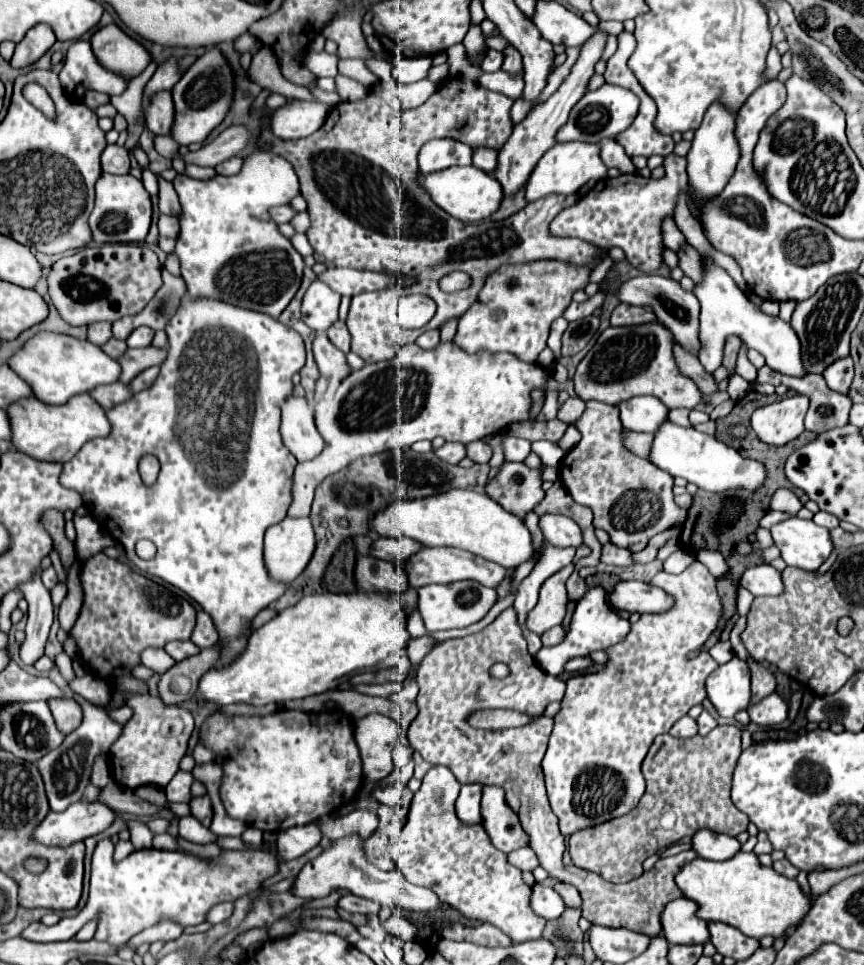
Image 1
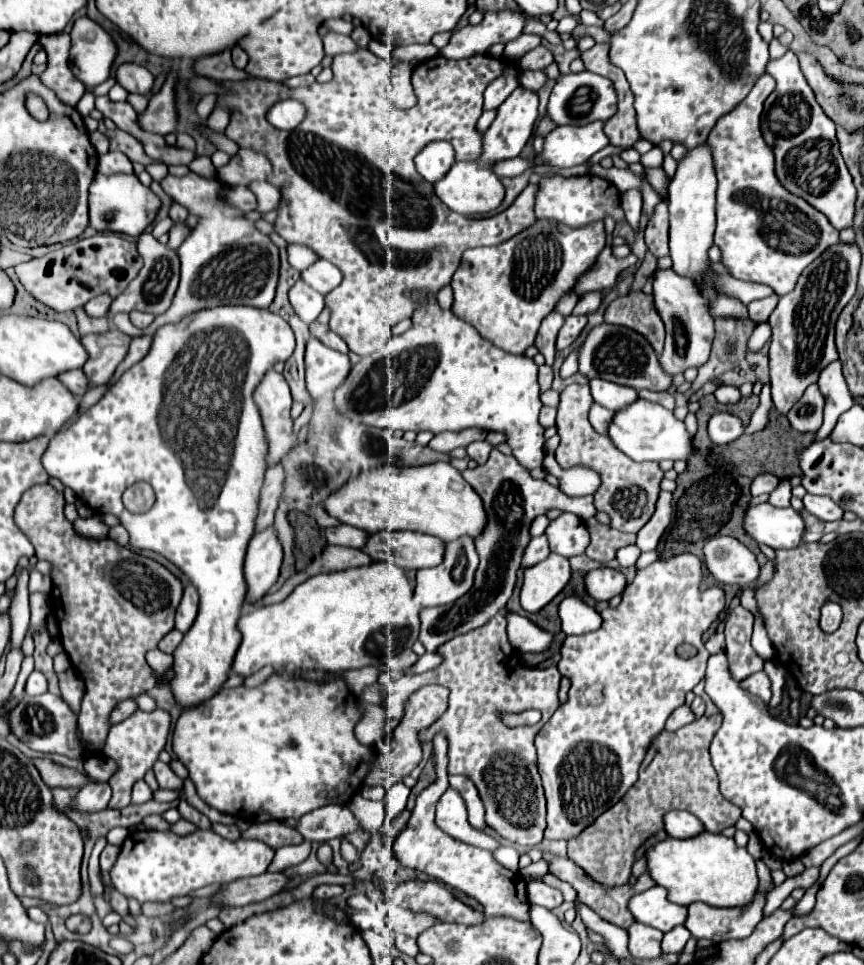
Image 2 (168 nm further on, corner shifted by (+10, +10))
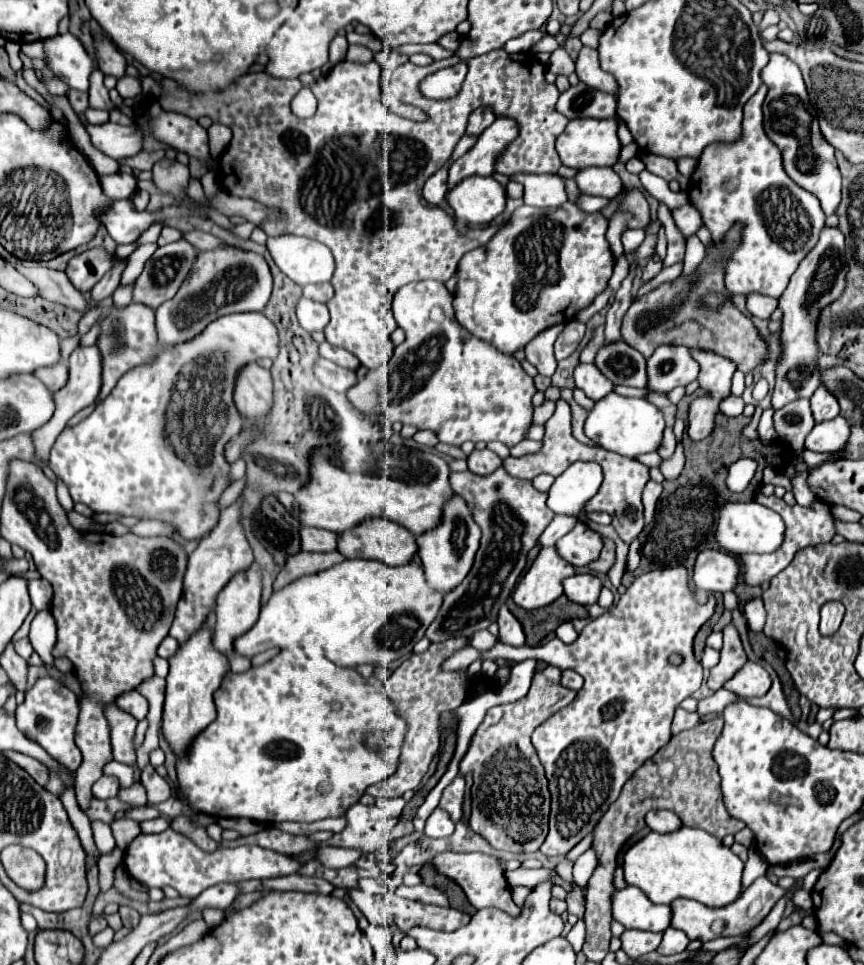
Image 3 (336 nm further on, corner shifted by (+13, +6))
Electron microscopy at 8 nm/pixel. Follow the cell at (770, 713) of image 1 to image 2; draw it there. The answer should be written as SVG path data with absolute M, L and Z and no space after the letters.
M757 671L757 673L749 675L749 677L743 679L739 685L741 685L741 687L747 687L749 693L753 693L753 695L761 697L765 703L769 703L769 699L771 699L771 681L769 681L769 677L765 675L765 671Z

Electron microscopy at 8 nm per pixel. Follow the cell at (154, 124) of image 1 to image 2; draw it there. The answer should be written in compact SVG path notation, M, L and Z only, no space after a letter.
M123 63L115 71L115 79L119 81L121 87L125 87L131 93L141 93L147 95L153 87L153 75L135 63Z

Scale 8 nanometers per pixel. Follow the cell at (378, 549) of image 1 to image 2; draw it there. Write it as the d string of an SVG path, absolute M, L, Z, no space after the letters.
M337 525L331 529L323 529L323 537L329 545L343 545L343 547L355 547L361 549L367 541L367 533L349 525Z

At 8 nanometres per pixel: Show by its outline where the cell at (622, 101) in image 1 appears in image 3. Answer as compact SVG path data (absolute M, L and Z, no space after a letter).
M578 83L560 93L556 109L568 119L610 119L616 115L616 97L590 89L586 83Z

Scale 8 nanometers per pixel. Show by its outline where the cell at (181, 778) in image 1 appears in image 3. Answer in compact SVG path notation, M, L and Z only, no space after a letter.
M150 765L142 771L140 781L142 781L142 785L148 791L148 803L150 805L158 805L158 803L162 803L162 801L172 797L172 789L170 789L168 781L162 779Z

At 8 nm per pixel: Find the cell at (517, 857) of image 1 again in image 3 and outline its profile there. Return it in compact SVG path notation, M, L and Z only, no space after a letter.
M436 807L426 821L424 833L428 837L450 837L454 833L454 821L450 821L450 815L444 809Z

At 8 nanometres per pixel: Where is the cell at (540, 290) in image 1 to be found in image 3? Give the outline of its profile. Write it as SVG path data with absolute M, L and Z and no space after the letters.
M566 203L562 209L518 207L506 227L502 227L488 245L466 253L458 263L458 285L454 293L458 323L474 337L488 341L500 353L514 355L546 327L572 321L580 309L590 305L592 299L606 289L612 277L614 255L604 237L606 227L608 221L602 213L586 213L574 203Z

